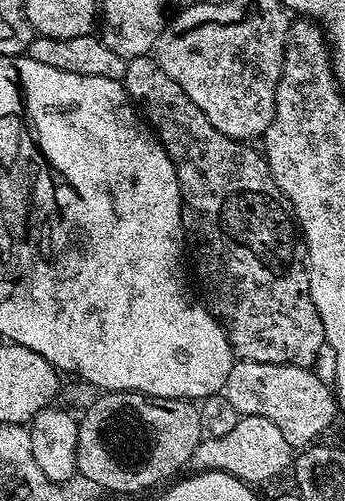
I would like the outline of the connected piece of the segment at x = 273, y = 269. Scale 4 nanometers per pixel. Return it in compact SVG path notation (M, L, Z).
M153 56L132 57L126 62L126 76L124 78L126 93L131 102L140 110L141 116L152 126L153 132L166 149L166 154L172 159L174 169L178 173L178 186L182 192L182 227L188 249L194 252L194 269L206 288L205 300L208 302L210 314L222 325L222 329L228 335L230 346L241 360L255 361L256 363L276 363L277 365L295 365L301 369L309 369L317 363L323 346L326 345L324 335L324 323L320 323L320 315L316 311L316 303L312 303L310 294L310 275L308 266L304 260L304 242L300 236L298 223L295 220L294 209L289 199L276 187L276 179L272 179L272 171L268 167L265 156L253 144L233 141L228 135L216 131L212 123L208 123L208 115L184 95L184 87L176 83L167 73L160 68Z

